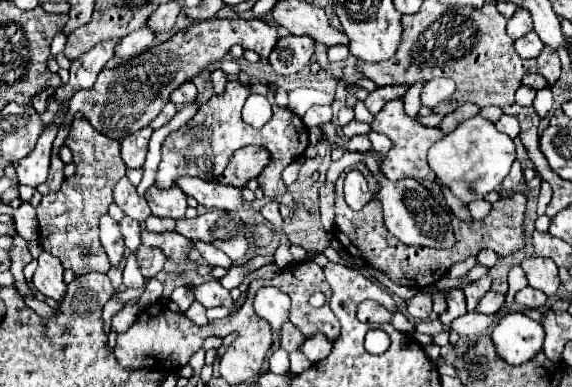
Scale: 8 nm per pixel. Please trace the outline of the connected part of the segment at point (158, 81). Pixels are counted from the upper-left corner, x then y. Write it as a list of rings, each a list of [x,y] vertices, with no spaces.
[[[260,17],[194,21],[166,43],[132,57],[124,65],[102,69],[92,89],[84,89],[68,101],[66,119],[74,119],[74,113],[82,111],[100,133],[120,139],[124,133],[134,133],[136,129],[146,127],[170,101],[172,91],[186,81],[192,81],[202,71],[212,69],[218,61],[222,61],[232,45],[242,45],[244,49],[256,51],[260,57],[268,57],[278,39],[278,27]]]

